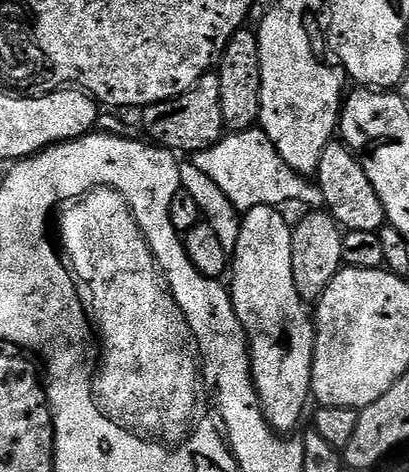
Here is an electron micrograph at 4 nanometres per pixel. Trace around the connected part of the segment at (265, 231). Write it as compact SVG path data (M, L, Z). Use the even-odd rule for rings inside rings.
M266 204L265 206L257 206L253 210L249 210L242 217L240 238L237 239L235 252L233 255L233 263L229 268L229 291L232 304L235 307L237 318L240 319L241 326L247 335L249 345L249 355L251 358L251 381L255 383L255 393L259 395L259 408L263 411L263 417L267 423L280 434L291 434L295 427L299 424L299 419L303 416L303 411L307 408L307 400L312 399L311 394L311 371L313 370L313 358L315 357L315 325L312 317L309 315L308 305L297 294L297 286L293 282L293 250L291 249L291 233L292 225L287 225L287 220L282 216L278 207Z

